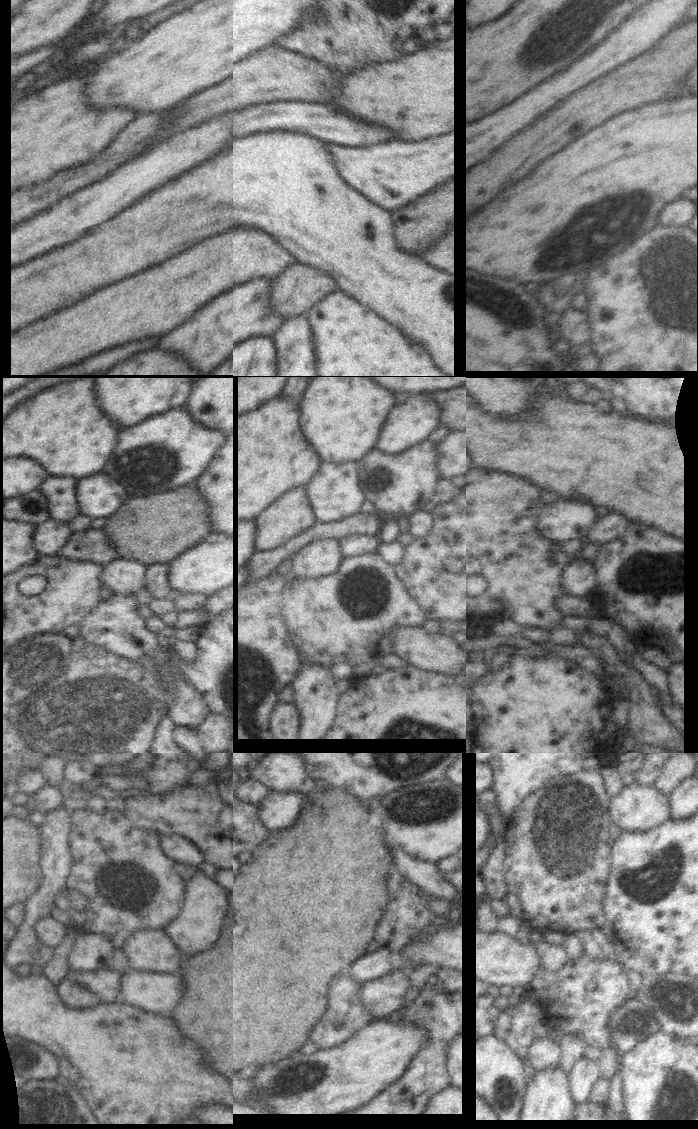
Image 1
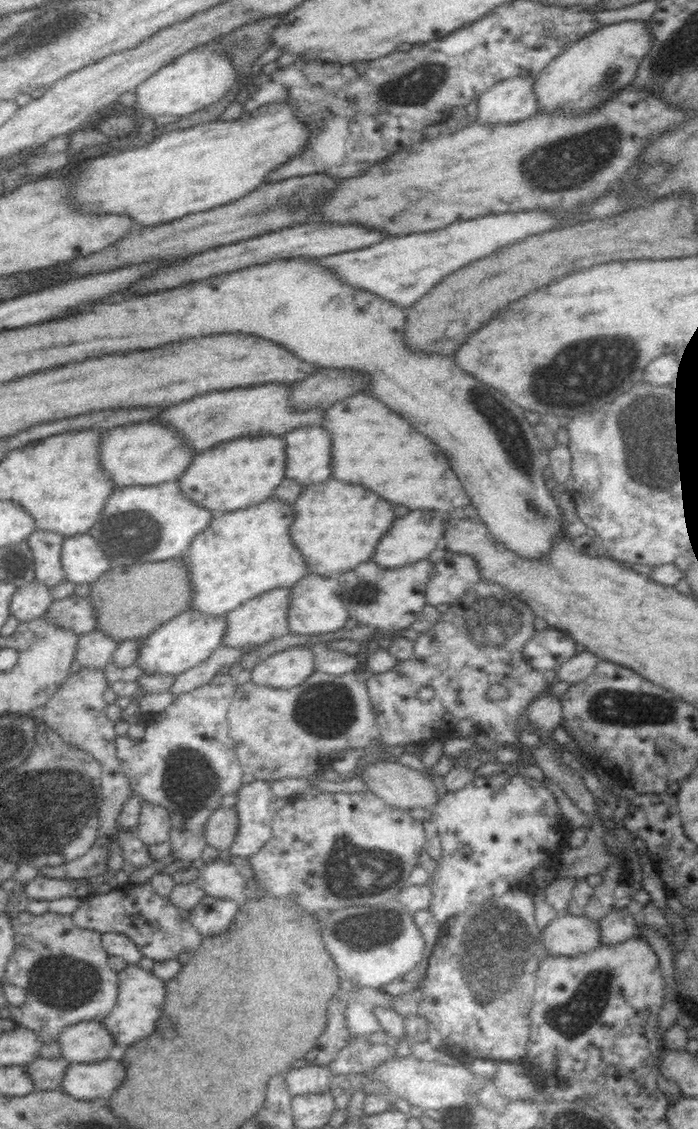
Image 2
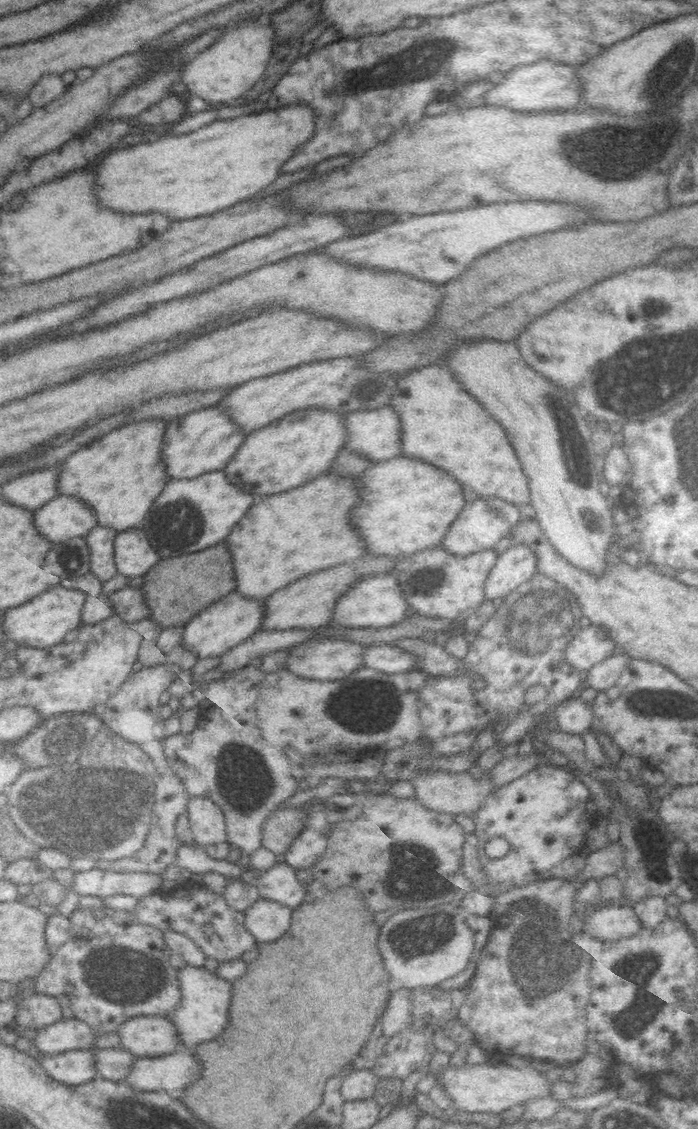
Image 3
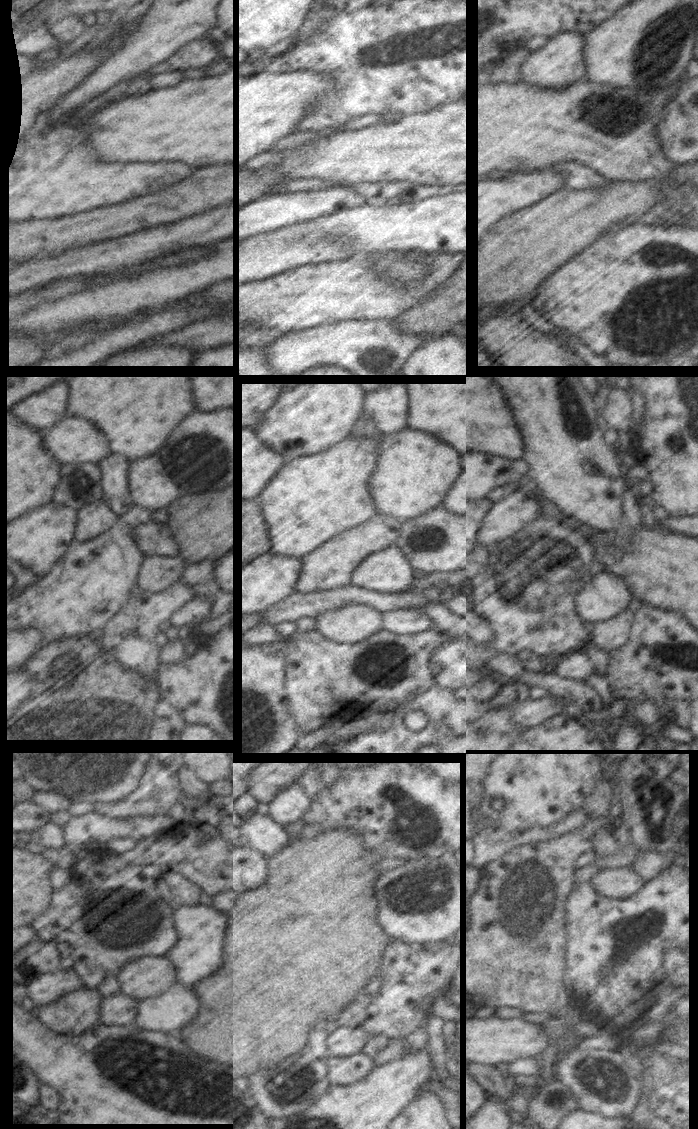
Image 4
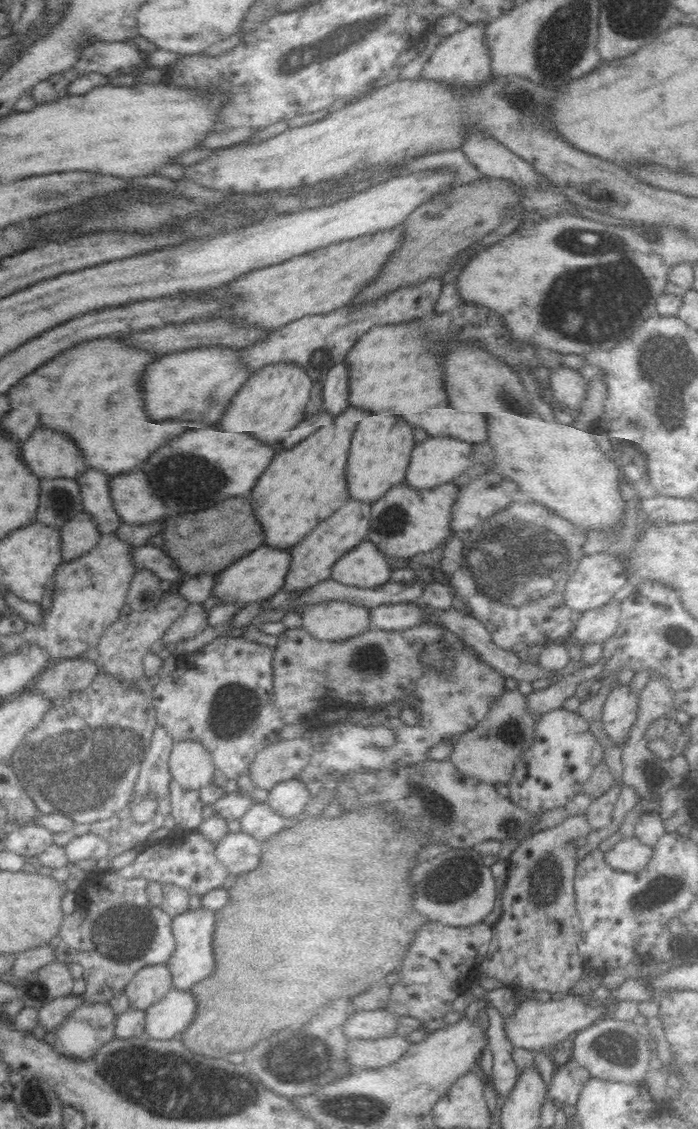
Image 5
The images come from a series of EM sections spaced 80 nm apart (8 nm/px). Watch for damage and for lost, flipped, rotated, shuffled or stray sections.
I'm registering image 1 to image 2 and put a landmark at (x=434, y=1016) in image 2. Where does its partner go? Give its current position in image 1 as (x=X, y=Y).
(x=515, y=896)

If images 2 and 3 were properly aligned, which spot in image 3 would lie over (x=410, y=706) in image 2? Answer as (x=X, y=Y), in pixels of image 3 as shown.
(x=455, y=706)

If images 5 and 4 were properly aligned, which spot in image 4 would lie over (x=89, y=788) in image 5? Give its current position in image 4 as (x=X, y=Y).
(x=91, y=768)

